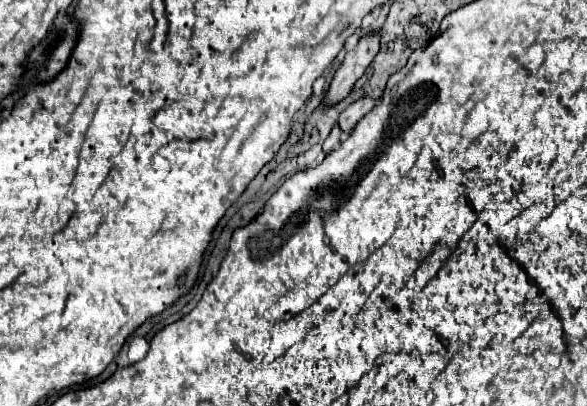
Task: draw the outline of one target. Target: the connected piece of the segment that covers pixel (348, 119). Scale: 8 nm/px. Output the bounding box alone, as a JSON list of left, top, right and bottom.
[339,96,375,134]

